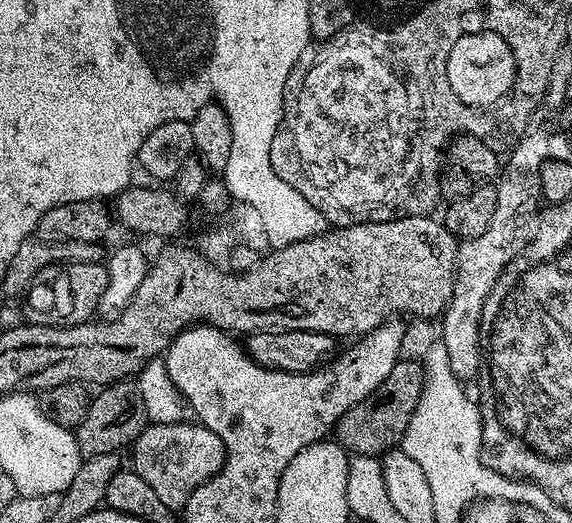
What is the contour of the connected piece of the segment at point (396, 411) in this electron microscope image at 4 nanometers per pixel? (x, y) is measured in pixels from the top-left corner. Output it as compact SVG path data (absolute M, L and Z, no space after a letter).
M401 360L390 368L390 376L366 396L350 412L343 414L334 427L335 441L339 442L349 455L366 454L383 456L389 450L397 449L404 441L404 433L410 424L410 416L420 399L424 387L424 368L419 361Z

